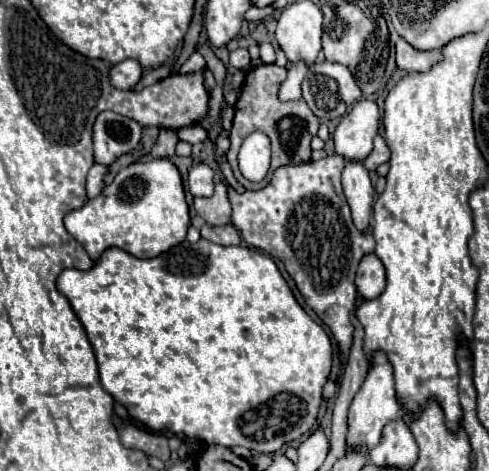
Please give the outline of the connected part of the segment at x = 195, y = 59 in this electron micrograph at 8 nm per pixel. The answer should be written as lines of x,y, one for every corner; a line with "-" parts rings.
192,53
184,63
182,63
182,67
180,67
180,73
196,73
196,71
200,71
200,69
204,69
206,67
206,61
204,61
204,57
200,55
200,53

